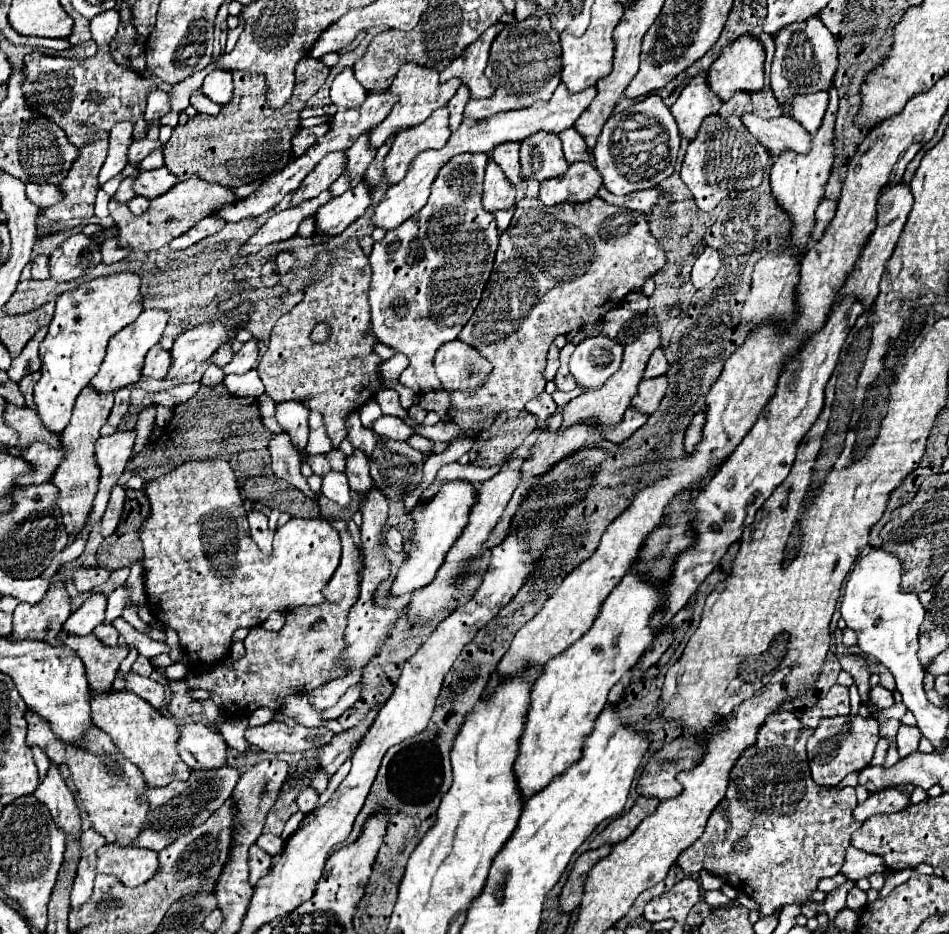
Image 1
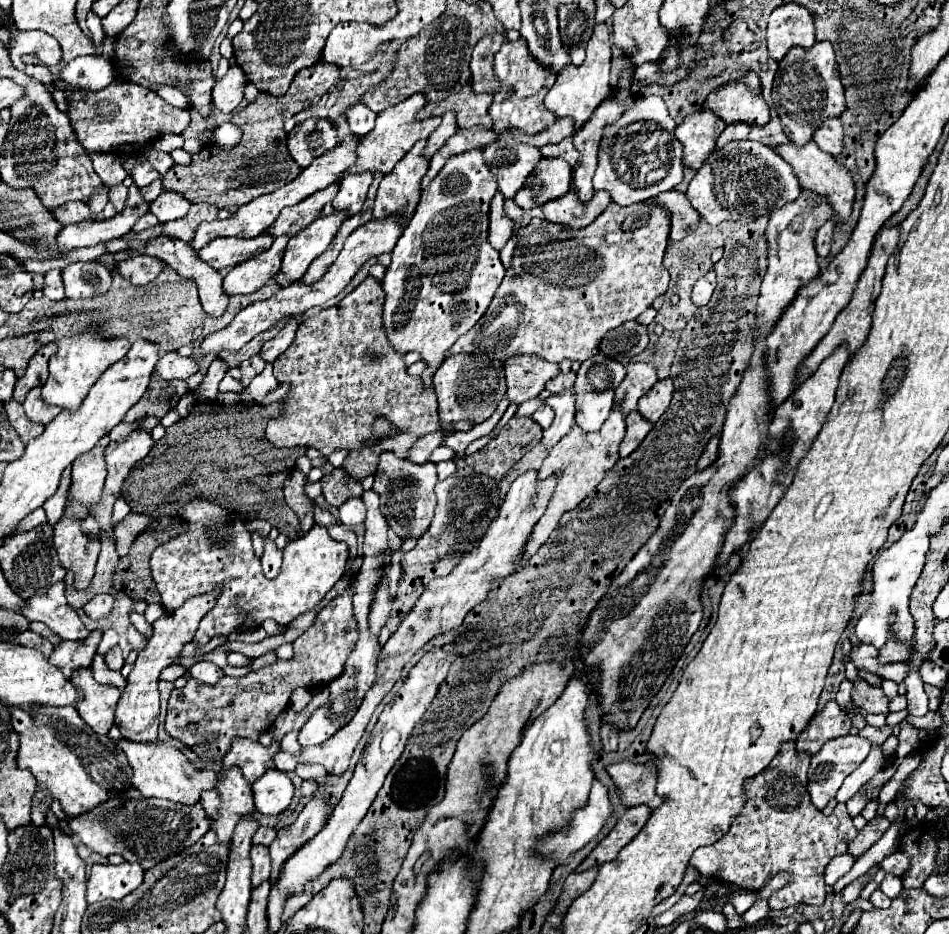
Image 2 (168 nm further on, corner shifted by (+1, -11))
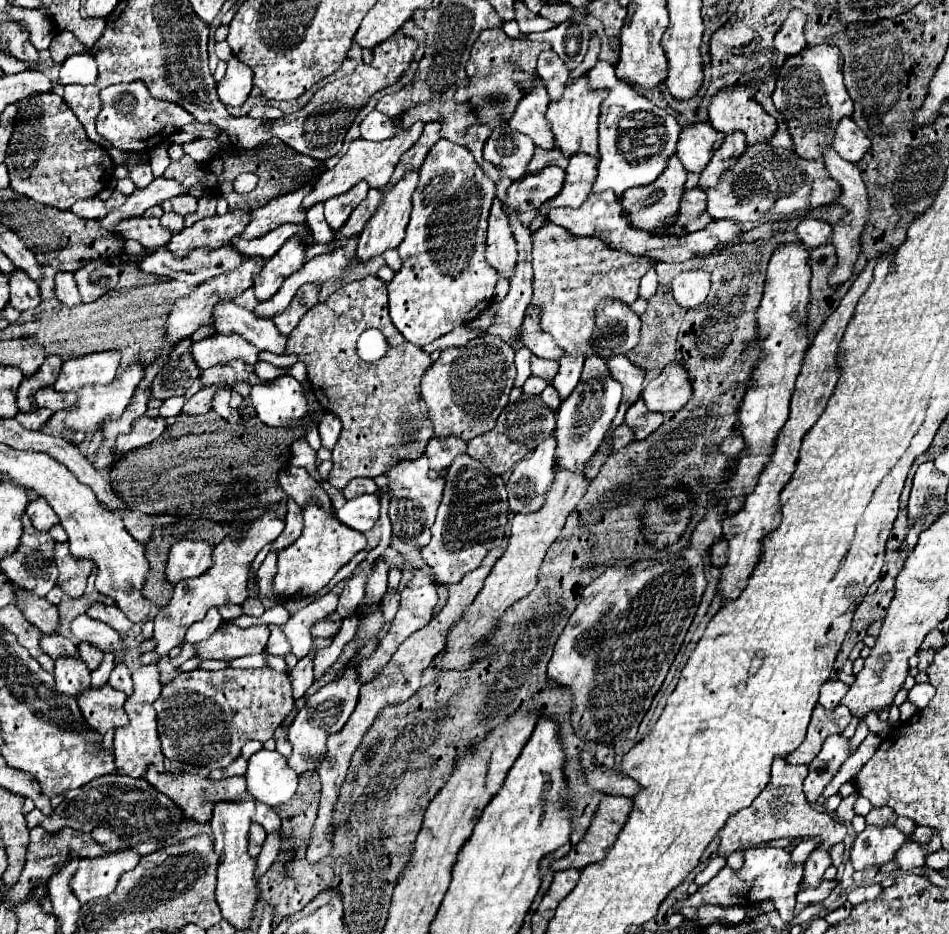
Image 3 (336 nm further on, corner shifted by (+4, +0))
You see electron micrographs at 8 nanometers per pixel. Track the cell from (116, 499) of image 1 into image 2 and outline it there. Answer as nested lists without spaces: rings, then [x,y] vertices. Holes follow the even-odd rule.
[[[129,512],[121,522],[117,522],[113,526],[115,548],[117,548],[119,556],[125,556],[129,552],[129,544],[133,544],[133,540],[137,538],[137,532],[141,532],[141,528],[145,528],[145,524],[149,524],[149,516]]]

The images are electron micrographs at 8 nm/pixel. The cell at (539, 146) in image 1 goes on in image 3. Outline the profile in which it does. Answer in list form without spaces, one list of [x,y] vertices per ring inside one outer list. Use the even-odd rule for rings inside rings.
[[[546,167],[536,175],[526,175],[514,181],[506,191],[502,209],[508,215],[518,215],[522,211],[534,211],[542,203],[554,199],[564,185],[564,169]]]

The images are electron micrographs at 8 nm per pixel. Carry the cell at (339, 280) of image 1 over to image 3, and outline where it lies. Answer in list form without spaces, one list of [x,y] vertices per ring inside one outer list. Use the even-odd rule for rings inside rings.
[[[366,277],[354,281],[334,295],[328,301],[318,303],[316,309],[310,309],[306,317],[298,323],[294,333],[290,333],[290,345],[286,353],[296,353],[300,361],[308,367],[308,379],[320,401],[320,405],[334,413],[342,421],[342,433],[336,447],[332,449],[332,471],[328,473],[328,483],[336,489],[344,489],[356,477],[378,477],[384,475],[390,467],[404,459],[418,459],[424,455],[428,441],[434,437],[432,423],[428,419],[428,407],[420,395],[420,379],[424,371],[432,365],[428,353],[422,347],[410,345],[402,333],[398,333],[388,315],[388,289],[386,283],[378,277]],[[366,329],[380,329],[388,341],[388,351],[382,359],[374,363],[364,363],[356,353],[356,341]]]

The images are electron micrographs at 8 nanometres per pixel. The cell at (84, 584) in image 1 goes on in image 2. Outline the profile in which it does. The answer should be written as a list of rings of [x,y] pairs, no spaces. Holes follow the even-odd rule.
[[[97,594],[95,598],[91,598],[91,600],[83,606],[85,614],[91,616],[93,620],[107,616],[107,614],[111,612],[111,608],[113,608],[113,596],[111,596],[111,594]]]

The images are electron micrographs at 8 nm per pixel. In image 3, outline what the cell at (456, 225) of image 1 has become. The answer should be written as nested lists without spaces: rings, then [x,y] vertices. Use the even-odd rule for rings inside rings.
[[[440,139],[426,155],[416,191],[412,195],[412,213],[406,229],[406,237],[398,247],[402,257],[402,269],[388,285],[390,317],[396,329],[414,345],[428,345],[452,329],[476,319],[490,303],[498,281],[498,275],[484,259],[486,225],[492,201],[496,197],[494,181],[478,167],[472,153],[460,145],[452,145]]]

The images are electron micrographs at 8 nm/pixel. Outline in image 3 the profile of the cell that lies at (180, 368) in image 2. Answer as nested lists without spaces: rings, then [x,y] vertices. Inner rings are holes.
[[[214,335],[196,341],[192,347],[192,355],[200,369],[222,365],[232,359],[240,359],[252,367],[256,367],[256,363],[260,361],[260,349],[240,335]]]

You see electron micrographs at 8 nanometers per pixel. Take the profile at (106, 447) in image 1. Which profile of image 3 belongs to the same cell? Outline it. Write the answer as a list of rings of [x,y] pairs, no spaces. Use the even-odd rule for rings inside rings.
[[[144,415],[144,417],[134,419],[130,433],[118,435],[118,441],[116,441],[116,457],[120,457],[122,453],[128,453],[132,449],[144,447],[144,445],[148,445],[152,441],[156,441],[166,431],[166,427],[168,427],[166,425],[166,419],[162,419],[162,417],[148,419]]]

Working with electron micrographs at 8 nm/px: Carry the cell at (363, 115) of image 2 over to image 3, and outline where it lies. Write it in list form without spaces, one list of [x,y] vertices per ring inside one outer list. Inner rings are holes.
[[[372,111],[360,125],[360,133],[362,133],[362,139],[368,139],[368,141],[384,141],[384,139],[390,139],[394,137],[396,133],[396,125],[390,117],[386,117],[384,113],[380,111]]]

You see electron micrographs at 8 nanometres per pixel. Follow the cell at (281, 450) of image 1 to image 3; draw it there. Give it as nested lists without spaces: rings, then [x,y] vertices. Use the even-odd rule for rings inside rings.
[[[288,499],[288,513],[286,513],[286,529],[284,533],[272,543],[274,553],[286,549],[288,545],[292,545],[302,533],[302,509],[294,499]]]

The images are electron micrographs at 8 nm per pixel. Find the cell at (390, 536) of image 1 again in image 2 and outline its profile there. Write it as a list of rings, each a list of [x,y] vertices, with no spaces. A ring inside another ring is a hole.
[[[461,456],[455,460],[455,464],[457,464],[457,472],[453,476],[445,478],[443,482],[437,482],[437,486],[435,486],[435,494],[437,494],[435,516],[431,520],[428,531],[419,538],[417,546],[411,552],[403,554],[403,558],[399,562],[401,568],[407,568],[407,564],[437,562],[445,554],[451,554],[451,552],[473,550],[473,546],[477,546],[477,542],[485,534],[489,520],[493,520],[493,516],[497,516],[497,508],[501,504],[497,482],[489,476],[475,474]]]

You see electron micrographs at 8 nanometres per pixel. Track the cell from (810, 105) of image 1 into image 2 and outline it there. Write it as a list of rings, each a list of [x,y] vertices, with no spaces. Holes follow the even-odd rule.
[[[829,118],[825,120],[813,134],[813,142],[823,150],[833,156],[841,154],[843,148],[843,128],[839,118]]]

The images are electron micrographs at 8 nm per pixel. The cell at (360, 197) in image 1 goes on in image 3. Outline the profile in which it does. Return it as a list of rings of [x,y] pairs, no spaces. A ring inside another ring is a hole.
[[[296,237],[286,241],[280,253],[268,259],[262,271],[258,273],[258,277],[254,279],[256,299],[258,301],[272,299],[278,293],[284,279],[296,273],[304,265],[304,255],[306,255],[306,249],[302,249],[302,241],[298,241]]]

